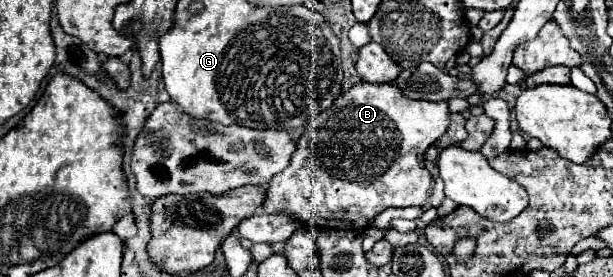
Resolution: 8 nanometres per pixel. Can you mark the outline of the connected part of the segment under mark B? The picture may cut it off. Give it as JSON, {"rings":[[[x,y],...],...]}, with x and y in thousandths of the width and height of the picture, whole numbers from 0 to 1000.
{"rings":[[[579,300],[569,329],[543,365],[543,386],[537,386],[537,401],[527,401],[504,444],[504,545],[498,545],[498,567],[491,574],[481,574],[478,560],[471,603],[442,646],[439,704],[429,740],[432,769],[452,776],[458,762],[468,762],[511,827],[566,834],[563,798],[605,798],[622,762],[638,747],[693,740],[703,682],[703,625],[693,603],[690,560],[700,523],[706,523],[729,473],[732,422],[736,408],[729,394],[729,365],[677,365],[654,343],[654,329],[635,300]]]}

